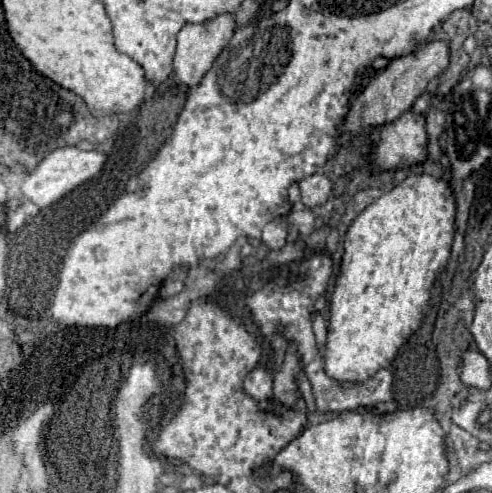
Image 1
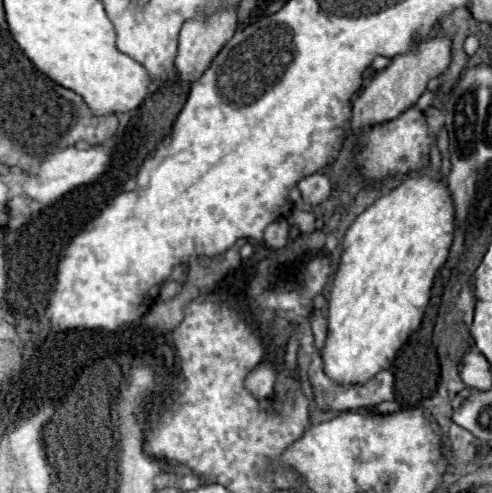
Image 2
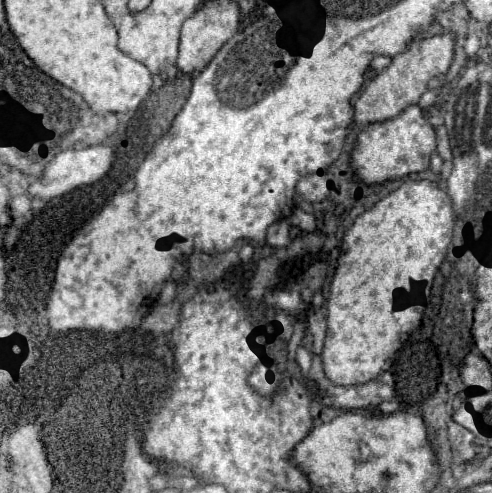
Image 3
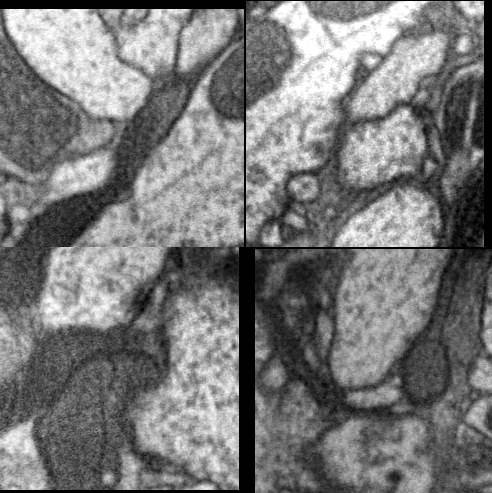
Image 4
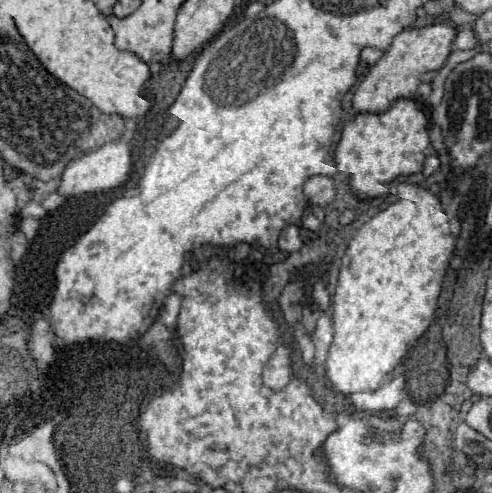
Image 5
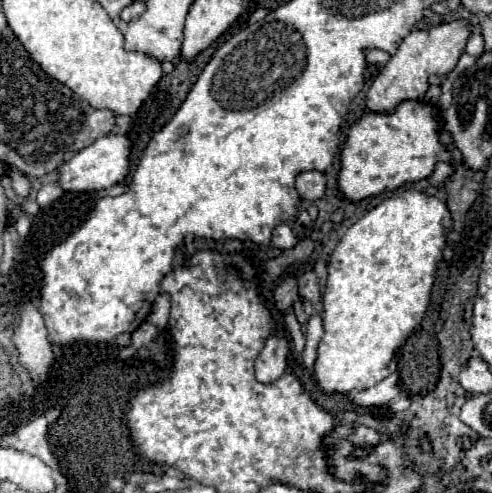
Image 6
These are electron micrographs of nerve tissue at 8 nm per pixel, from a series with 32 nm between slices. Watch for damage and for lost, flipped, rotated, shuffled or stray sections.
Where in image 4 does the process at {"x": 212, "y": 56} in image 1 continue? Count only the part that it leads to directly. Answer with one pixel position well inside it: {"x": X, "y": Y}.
{"x": 212, "y": 26}

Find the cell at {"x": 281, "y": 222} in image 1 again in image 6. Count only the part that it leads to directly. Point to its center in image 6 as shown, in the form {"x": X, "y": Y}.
{"x": 282, "y": 238}

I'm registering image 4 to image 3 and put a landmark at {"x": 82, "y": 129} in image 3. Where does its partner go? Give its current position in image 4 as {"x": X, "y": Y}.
{"x": 79, "y": 137}

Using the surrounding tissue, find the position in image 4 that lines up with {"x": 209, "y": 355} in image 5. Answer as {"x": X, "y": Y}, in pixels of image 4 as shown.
{"x": 194, "y": 347}

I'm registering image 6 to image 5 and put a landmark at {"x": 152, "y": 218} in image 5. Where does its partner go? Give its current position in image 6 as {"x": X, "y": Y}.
{"x": 144, "y": 214}

